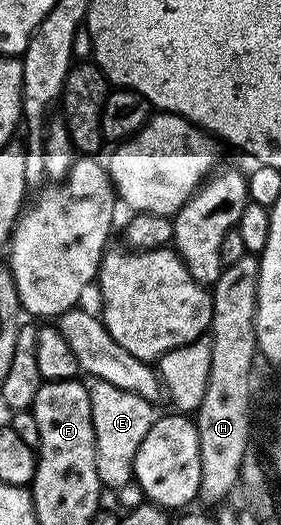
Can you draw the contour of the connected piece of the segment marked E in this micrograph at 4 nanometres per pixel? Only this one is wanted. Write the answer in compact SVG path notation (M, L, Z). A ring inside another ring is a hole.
M97 379L88 387L90 393L90 413L94 417L94 437L96 438L96 464L101 488L119 489L131 484L134 479L134 457L138 457L138 445L150 433L150 425L157 412L152 412L154 403L144 400L137 393L118 389L115 385Z

